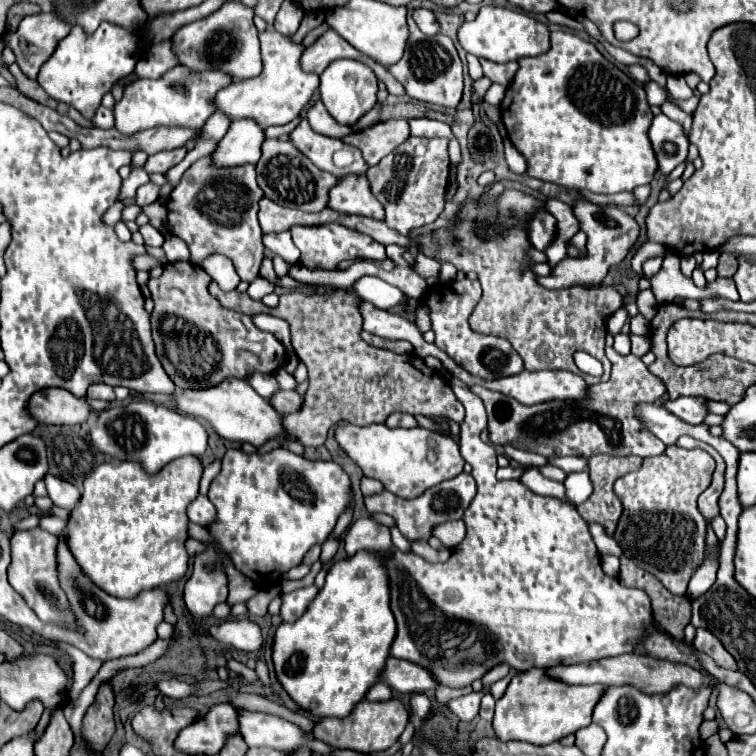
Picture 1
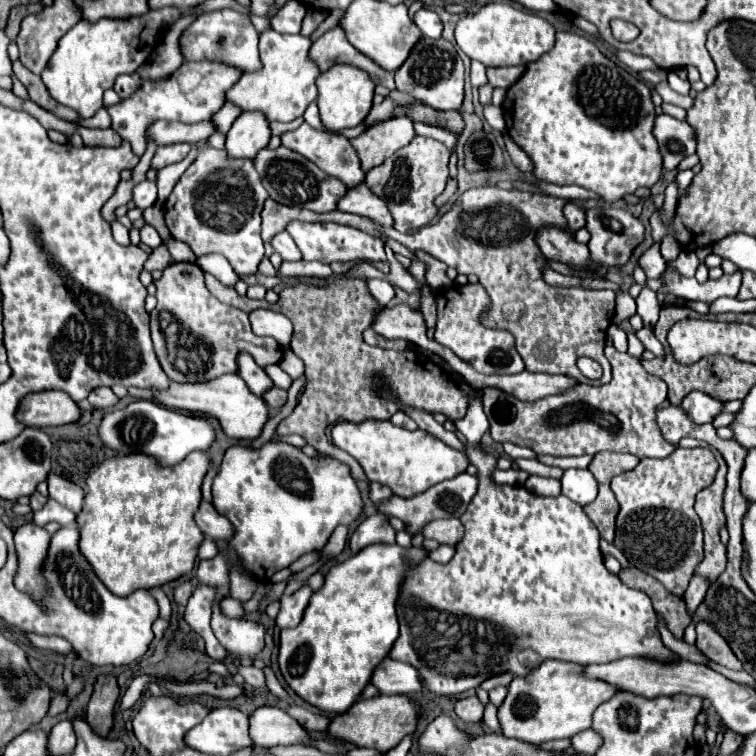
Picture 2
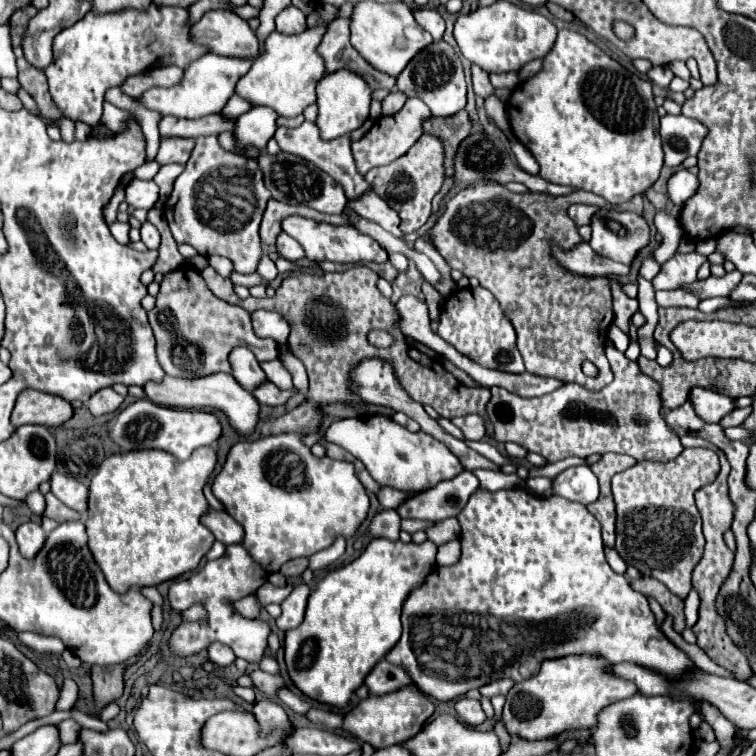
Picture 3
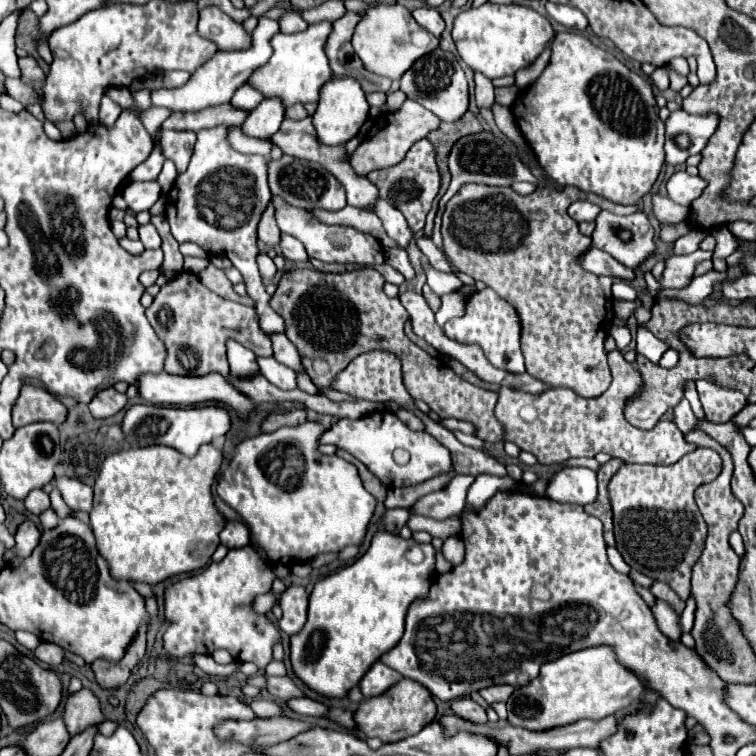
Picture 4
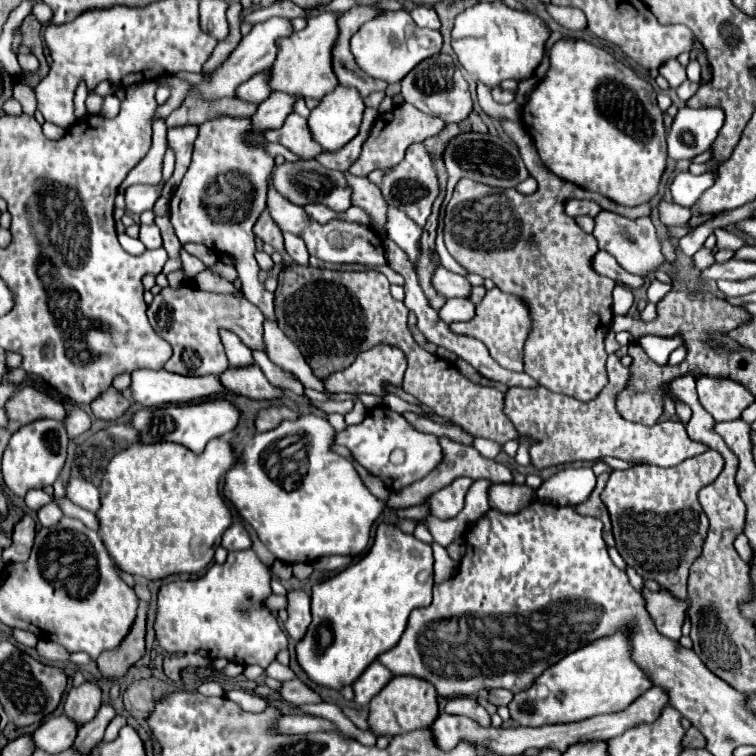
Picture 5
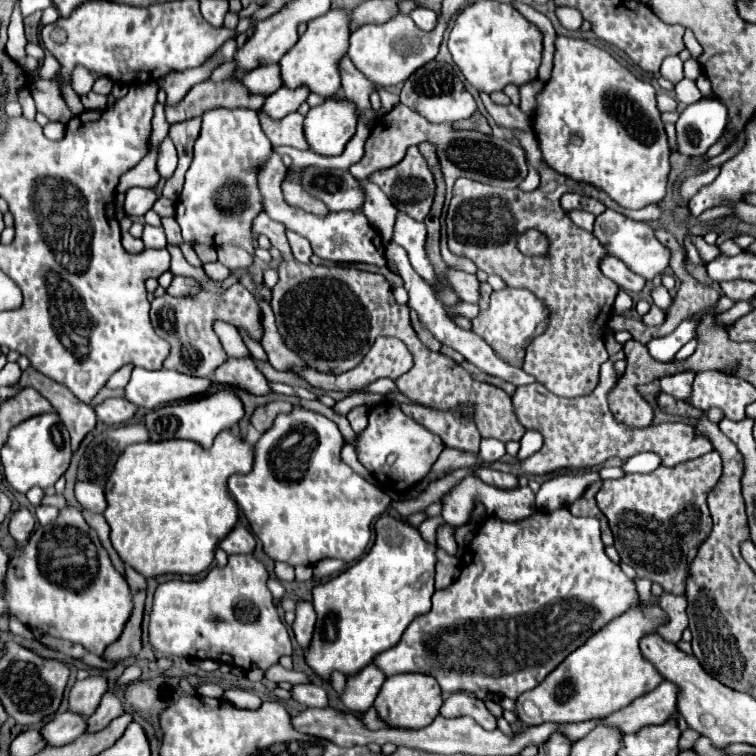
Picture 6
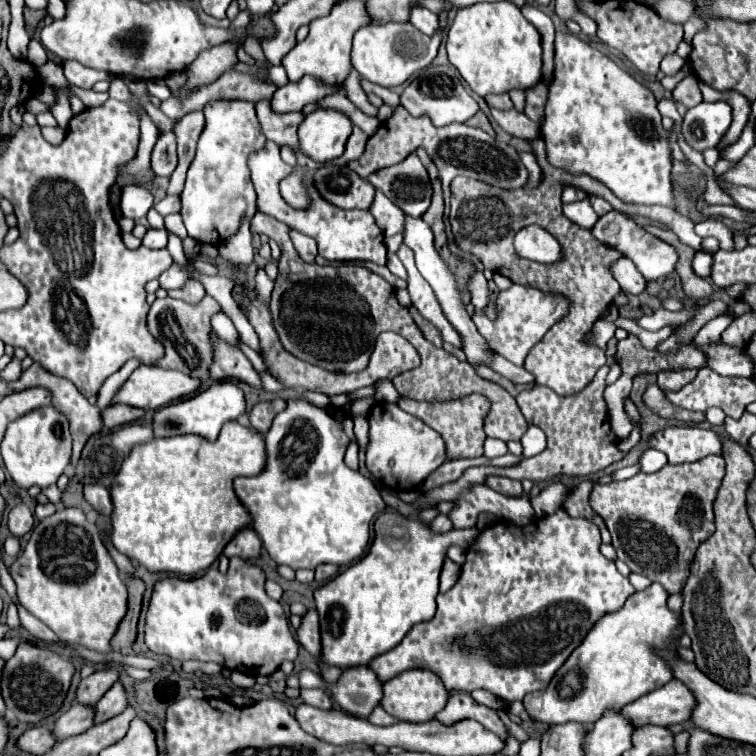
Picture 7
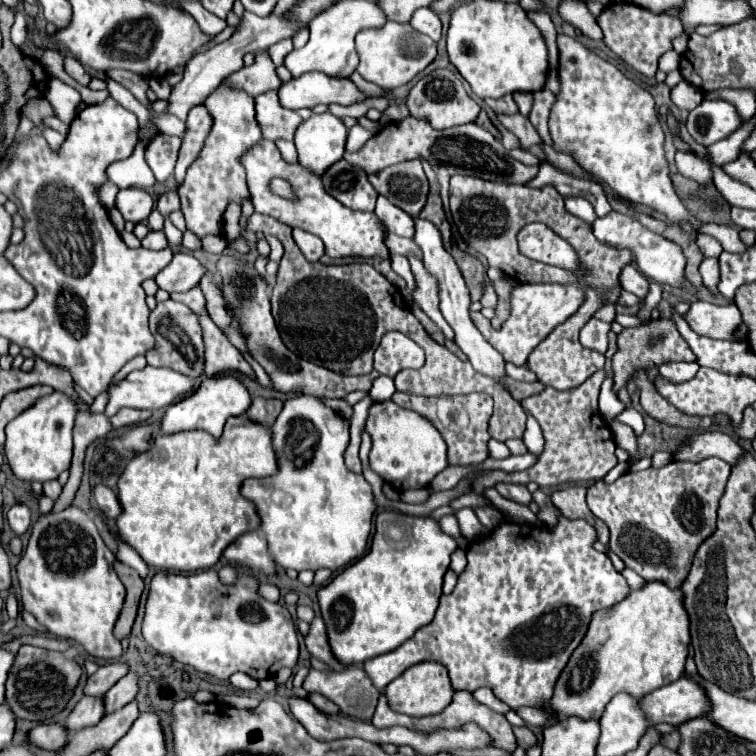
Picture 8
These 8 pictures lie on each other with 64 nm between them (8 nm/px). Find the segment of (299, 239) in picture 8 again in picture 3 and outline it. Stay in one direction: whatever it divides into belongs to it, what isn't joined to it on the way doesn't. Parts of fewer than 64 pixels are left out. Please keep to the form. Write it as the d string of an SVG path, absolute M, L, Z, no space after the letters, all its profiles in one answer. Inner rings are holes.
M286 232L278 234L276 250L278 250L278 254L280 254L282 258L286 258L286 260L300 260L300 258L304 258L302 246L300 246L292 236L288 236Z

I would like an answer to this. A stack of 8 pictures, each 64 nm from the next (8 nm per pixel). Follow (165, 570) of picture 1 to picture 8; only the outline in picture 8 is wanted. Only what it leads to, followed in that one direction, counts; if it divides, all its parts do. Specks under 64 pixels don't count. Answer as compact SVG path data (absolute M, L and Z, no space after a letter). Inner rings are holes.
M232 418L228 420L228 424L224 426L224 434L220 438L212 438L208 436L206 432L178 432L178 434L172 434L172 436L164 436L160 434L152 446L140 454L136 454L124 468L124 472L120 474L120 480L118 480L118 500L120 500L120 506L122 506L122 514L116 518L116 526L118 526L118 540L122 540L124 544L132 546L140 558L150 566L150 568L156 568L156 570L172 570L172 572L196 572L196 570L206 570L206 568L212 568L218 558L222 556L224 548L236 540L240 534L244 532L250 532L250 530L258 530L260 526L260 518L256 516L256 510L254 510L254 504L248 502L246 498L240 496L240 484L242 480L246 478L252 478L252 476L270 476L276 472L276 454L272 450L272 442L270 442L270 430L262 424L256 424L256 422L250 422L248 418Z

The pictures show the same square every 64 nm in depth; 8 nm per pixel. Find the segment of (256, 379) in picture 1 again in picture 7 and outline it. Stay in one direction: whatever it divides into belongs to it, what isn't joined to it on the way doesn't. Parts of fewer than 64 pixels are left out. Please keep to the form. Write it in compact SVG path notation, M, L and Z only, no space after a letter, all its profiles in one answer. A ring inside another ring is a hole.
M222 312L214 314L212 316L212 328L214 328L216 336L220 340L224 340L226 344L230 344L230 346L238 346L240 344L240 336L238 336L232 320L226 314L222 314Z

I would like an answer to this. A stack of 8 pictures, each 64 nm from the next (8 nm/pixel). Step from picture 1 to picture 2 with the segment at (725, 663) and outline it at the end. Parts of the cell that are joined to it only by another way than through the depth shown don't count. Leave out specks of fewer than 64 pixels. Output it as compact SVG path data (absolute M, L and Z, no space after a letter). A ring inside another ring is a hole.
M696 624L696 646L700 652L704 652L712 662L722 664L730 670L742 670L742 662L732 654L726 640L710 626L710 624Z

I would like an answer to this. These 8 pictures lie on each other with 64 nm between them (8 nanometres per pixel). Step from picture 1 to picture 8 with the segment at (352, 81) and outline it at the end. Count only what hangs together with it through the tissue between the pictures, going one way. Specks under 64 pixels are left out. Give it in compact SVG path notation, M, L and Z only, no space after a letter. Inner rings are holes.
M312 114L296 130L298 164L322 174L328 166L342 160L348 128L332 114Z

